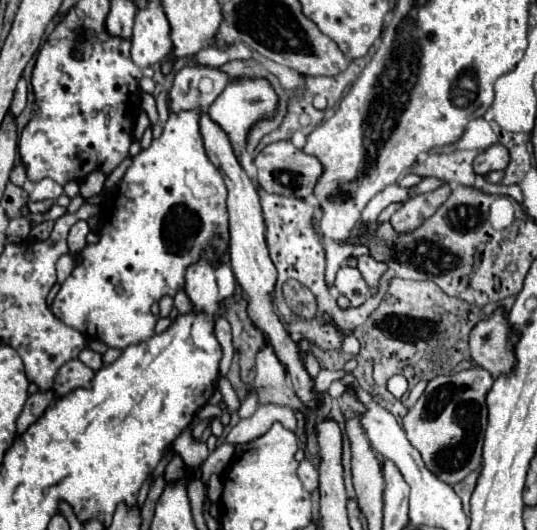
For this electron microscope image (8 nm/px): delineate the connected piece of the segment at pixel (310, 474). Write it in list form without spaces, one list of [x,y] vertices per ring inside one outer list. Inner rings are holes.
[[[309,460],[299,462],[299,470],[297,470],[297,474],[299,474],[299,478],[301,478],[305,490],[309,490],[309,492],[313,492],[315,486],[319,484],[319,482],[317,482],[317,476],[319,476],[319,474],[317,474],[317,468],[315,468]]]

